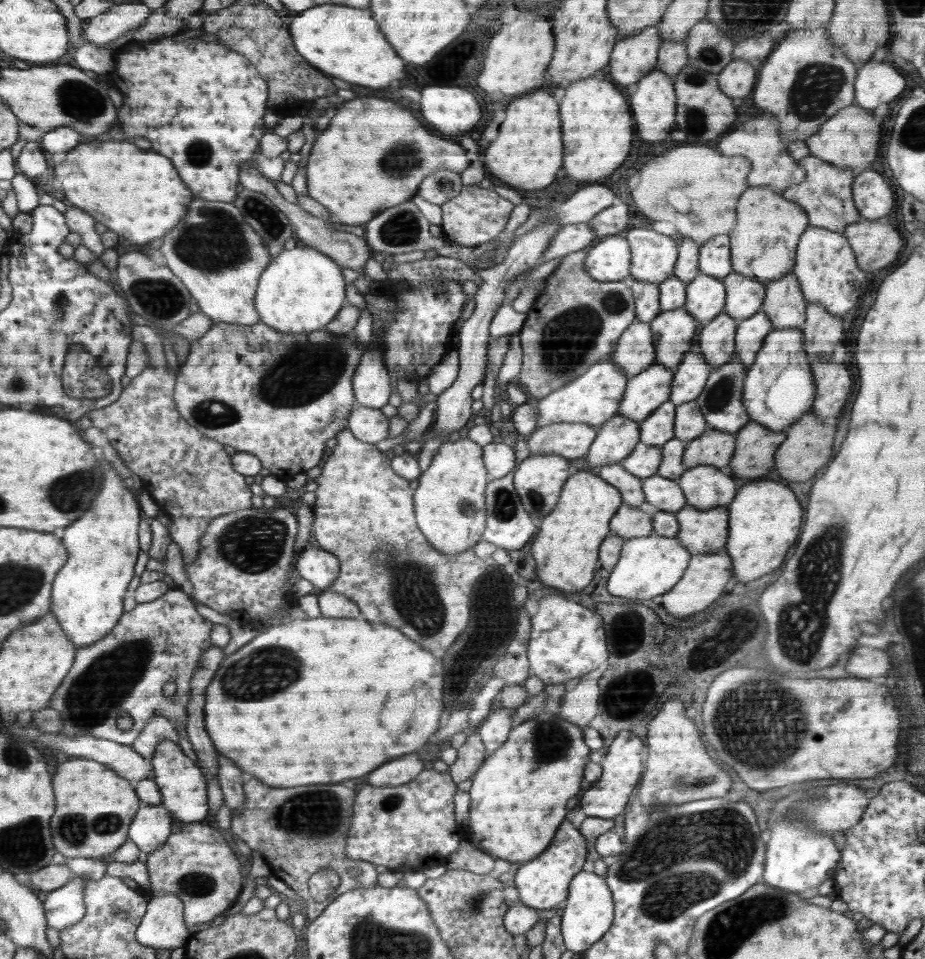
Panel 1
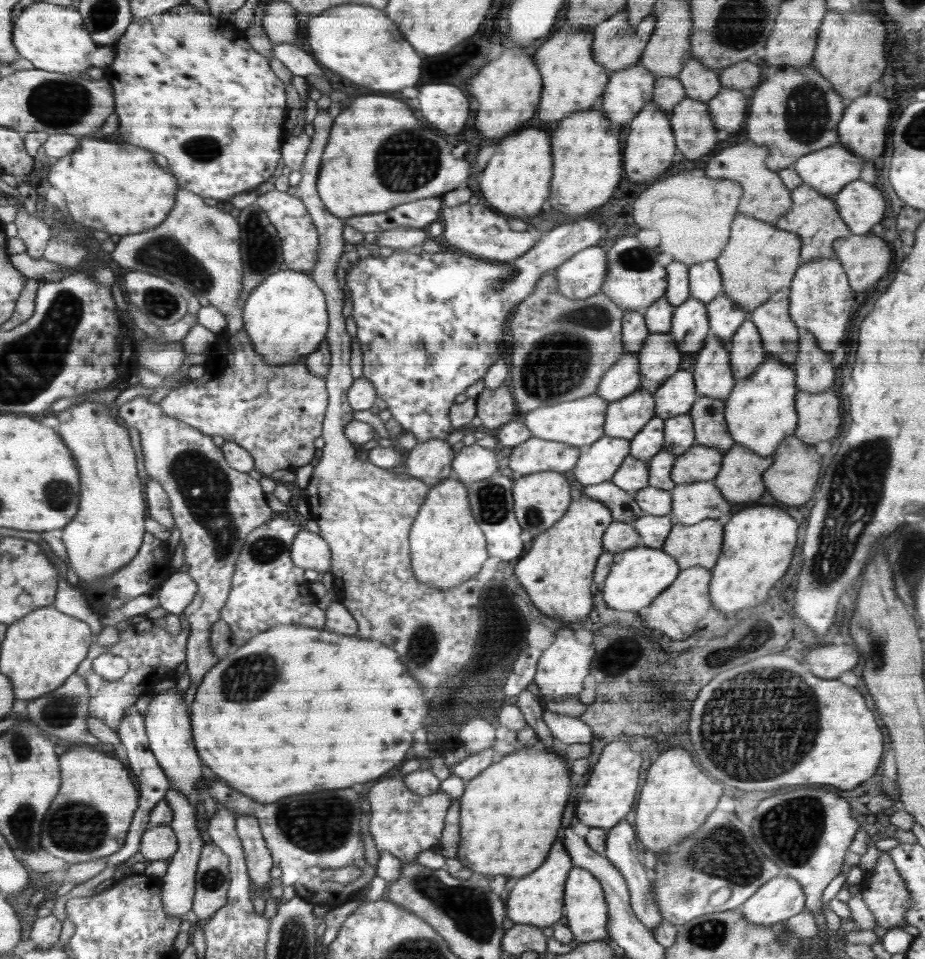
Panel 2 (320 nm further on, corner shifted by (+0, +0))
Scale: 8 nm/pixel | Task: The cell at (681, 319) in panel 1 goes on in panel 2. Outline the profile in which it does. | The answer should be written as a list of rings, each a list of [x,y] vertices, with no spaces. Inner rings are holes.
[[[669,332],[649,333],[643,347],[637,352],[640,357],[640,388],[656,392],[676,374],[683,354]]]

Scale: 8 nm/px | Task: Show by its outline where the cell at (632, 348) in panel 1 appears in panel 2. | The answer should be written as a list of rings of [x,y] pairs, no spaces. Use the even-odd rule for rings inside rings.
[[[624,352],[617,364],[605,374],[596,393],[611,403],[628,396],[640,386],[640,357],[636,352]]]

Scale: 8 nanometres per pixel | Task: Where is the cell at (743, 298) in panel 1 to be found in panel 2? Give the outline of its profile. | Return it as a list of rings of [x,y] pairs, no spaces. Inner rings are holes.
[[[720,294],[707,305],[709,318],[709,334],[717,336],[722,343],[729,344],[731,336],[748,319],[748,312],[725,294]]]

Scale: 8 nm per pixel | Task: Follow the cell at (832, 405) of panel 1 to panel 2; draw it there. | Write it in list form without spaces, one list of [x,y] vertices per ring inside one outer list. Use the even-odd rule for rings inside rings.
[[[827,389],[824,392],[810,394],[800,390],[795,396],[795,407],[798,416],[797,428],[794,437],[802,443],[813,446],[822,441],[832,441],[838,437],[841,430],[840,400],[834,396],[834,392]]]

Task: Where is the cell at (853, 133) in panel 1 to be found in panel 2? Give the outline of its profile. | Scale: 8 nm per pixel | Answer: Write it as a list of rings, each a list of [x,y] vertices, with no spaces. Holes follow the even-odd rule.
[[[837,143],[802,155],[792,167],[804,184],[833,197],[849,182],[860,178],[865,163],[853,150]]]

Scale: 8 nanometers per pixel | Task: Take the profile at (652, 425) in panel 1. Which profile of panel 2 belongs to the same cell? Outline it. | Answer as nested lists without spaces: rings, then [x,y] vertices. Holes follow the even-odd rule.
[[[654,416],[637,437],[630,439],[632,448],[629,456],[638,460],[650,461],[665,446],[665,420]]]

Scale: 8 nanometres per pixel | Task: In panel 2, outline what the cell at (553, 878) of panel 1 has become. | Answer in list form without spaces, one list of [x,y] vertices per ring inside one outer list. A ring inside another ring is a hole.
[[[558,838],[558,842],[554,842],[554,854],[550,854],[550,860],[545,862],[546,866],[540,866],[533,873],[519,878],[514,889],[506,894],[509,918],[514,925],[530,924],[543,929],[544,927],[552,927],[552,924],[562,918],[562,896],[564,896],[565,882],[568,872],[574,867],[564,838]]]

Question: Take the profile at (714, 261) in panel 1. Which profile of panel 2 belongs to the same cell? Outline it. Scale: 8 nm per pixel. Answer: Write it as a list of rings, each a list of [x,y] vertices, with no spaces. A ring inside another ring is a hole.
[[[715,260],[689,266],[689,298],[701,299],[706,305],[722,294],[721,274]]]

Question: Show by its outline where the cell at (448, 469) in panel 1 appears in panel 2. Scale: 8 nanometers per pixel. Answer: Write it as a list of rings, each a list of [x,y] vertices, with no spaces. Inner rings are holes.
[[[448,477],[440,485],[429,489],[425,504],[416,516],[410,530],[410,566],[414,578],[418,582],[426,582],[428,586],[437,586],[443,590],[454,588],[468,581],[478,574],[482,564],[486,562],[486,539],[477,519],[473,517],[471,503],[469,502],[469,484],[462,483],[460,479]]]

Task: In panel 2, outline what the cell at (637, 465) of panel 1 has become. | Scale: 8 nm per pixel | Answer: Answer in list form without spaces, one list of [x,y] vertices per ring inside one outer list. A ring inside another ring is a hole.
[[[626,456],[622,465],[612,476],[611,482],[621,490],[638,492],[649,486],[649,465],[646,461]]]

